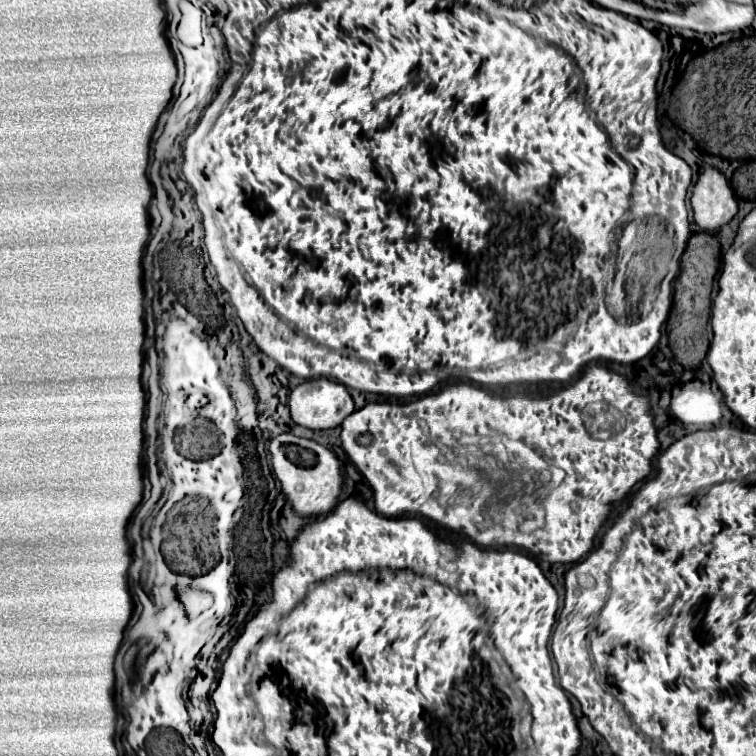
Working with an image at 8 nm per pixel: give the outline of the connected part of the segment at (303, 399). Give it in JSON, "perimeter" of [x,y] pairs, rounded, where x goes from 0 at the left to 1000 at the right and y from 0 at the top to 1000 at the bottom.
{"perimeter":[[[434,500],[405,503],[384,521],[384,548],[397,563],[413,569],[434,569],[452,561],[468,545],[468,532],[450,505]]]}

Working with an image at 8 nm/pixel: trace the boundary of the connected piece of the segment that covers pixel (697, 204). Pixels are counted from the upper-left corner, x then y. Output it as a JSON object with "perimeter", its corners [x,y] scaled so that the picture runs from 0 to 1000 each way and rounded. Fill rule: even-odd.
{"perimeter":[[[934,222],[918,243],[913,270],[918,280],[918,296],[929,304],[947,304],[963,296],[976,280],[968,249],[963,246],[960,235],[944,222]]]}

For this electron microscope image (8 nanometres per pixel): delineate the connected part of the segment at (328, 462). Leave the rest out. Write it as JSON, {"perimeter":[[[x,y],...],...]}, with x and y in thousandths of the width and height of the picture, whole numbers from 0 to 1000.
{"perimeter":[[[370,574],[360,582],[357,598],[360,598],[362,624],[373,640],[376,653],[386,667],[386,675],[394,683],[415,685],[415,683],[434,680],[437,675],[444,672],[458,635],[455,635],[450,611],[434,593],[423,590],[415,582],[394,579],[389,574]]]}

